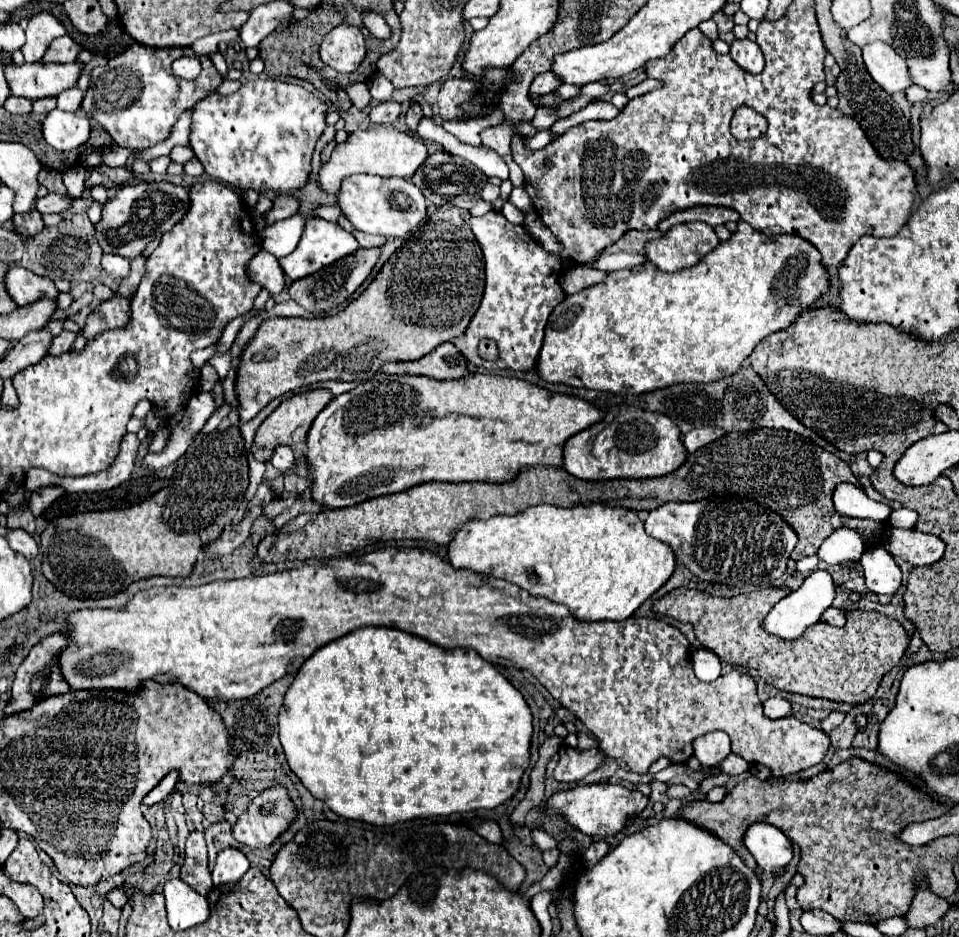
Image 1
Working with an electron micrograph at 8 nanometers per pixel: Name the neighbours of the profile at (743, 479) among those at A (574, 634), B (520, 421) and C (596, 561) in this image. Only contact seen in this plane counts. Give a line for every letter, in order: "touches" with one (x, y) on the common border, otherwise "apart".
A: touches (348, 555)
B: touches (446, 481)
C: touches (540, 504)

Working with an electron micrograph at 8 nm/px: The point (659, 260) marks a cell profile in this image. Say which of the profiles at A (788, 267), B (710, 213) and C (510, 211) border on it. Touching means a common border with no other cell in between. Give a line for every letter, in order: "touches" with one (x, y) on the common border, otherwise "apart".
A: touches (683, 268)
B: touches (689, 222)
C: apart

